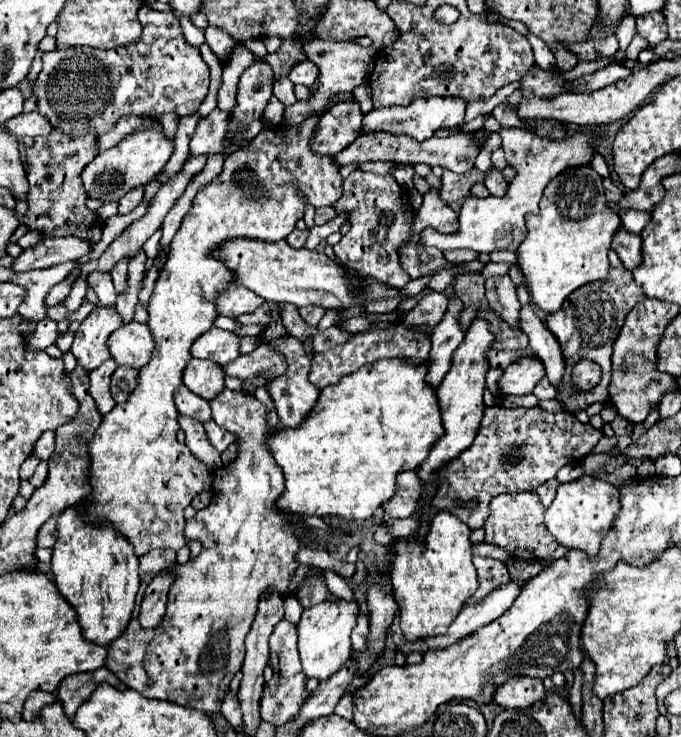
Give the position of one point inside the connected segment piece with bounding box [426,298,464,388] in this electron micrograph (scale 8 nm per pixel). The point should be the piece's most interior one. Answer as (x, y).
(447, 335)

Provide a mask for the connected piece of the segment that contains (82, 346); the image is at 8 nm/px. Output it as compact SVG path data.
M98 306L78 328L70 352L76 356L78 366L86 372L96 370L104 360L110 358L106 340L122 326L122 318L114 308Z

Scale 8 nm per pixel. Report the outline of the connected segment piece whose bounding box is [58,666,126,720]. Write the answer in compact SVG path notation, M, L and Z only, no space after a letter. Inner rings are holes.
M98 668L94 672L82 672L82 674L72 674L68 676L64 682L60 682L60 688L58 688L58 700L66 712L66 716L72 720L76 710L80 708L80 704L84 704L92 692L102 684L110 684L118 690L124 690L126 686L108 670L108 668Z

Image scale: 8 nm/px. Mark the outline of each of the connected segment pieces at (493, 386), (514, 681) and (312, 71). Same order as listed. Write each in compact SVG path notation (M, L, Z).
M490 368L486 374L486 387L493 395L500 396L500 389L498 388L498 380L502 375L502 370L496 368Z
M510 678L498 688L494 702L502 708L528 710L536 702L544 702L544 698L544 684L538 678Z
M304 60L304 62L298 62L292 70L290 70L290 76L292 84L304 84L304 86L314 86L316 78L318 78L318 68L316 64L312 64L310 60Z

